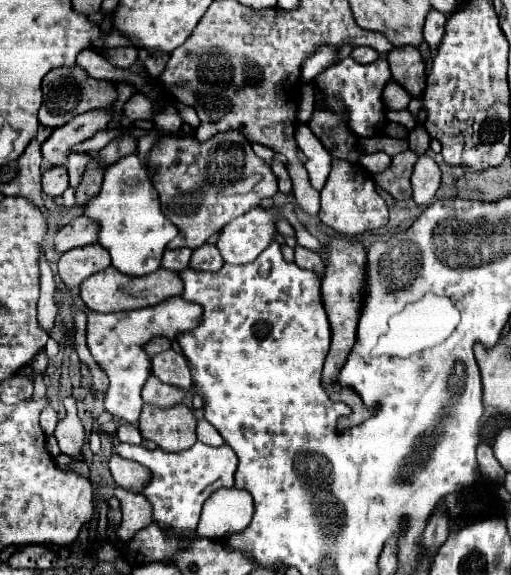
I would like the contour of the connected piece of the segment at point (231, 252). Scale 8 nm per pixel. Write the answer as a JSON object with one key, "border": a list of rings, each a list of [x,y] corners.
{"border":[[[284,204],[282,208],[252,208],[250,212],[246,212],[244,216],[238,216],[234,218],[232,222],[228,222],[224,228],[222,228],[222,234],[216,242],[222,258],[226,264],[248,264],[248,262],[254,262],[258,258],[258,254],[262,250],[266,250],[270,246],[270,242],[274,240],[274,234],[276,234],[276,226],[274,222],[278,218],[286,218],[288,222],[298,222],[296,216],[294,216],[294,204]]]}

